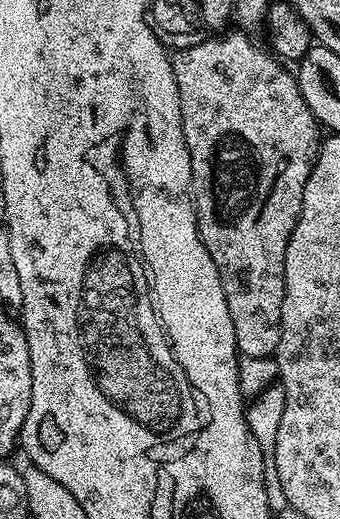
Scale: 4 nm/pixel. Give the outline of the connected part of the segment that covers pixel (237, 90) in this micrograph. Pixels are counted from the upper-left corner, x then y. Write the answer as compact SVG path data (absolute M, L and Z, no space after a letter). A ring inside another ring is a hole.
M223 31L218 35L208 36L201 43L193 47L174 50L170 54L173 75L177 79L177 91L181 99L181 115L183 116L183 130L185 143L189 147L191 160L191 196L195 203L195 218L199 237L205 243L213 263L217 263L217 271L221 275L221 283L225 291L225 303L229 307L229 315L233 319L235 342L243 357L274 357L275 348L281 339L281 303L285 291L285 251L289 247L289 239L293 235L293 227L301 215L301 203L305 195L305 183L309 179L311 169L315 166L315 157L319 153L321 144L321 126L315 116L309 111L305 99L299 90L296 74L291 73L286 64L280 63L266 48L258 49L250 41L248 34L243 31L231 33Z

